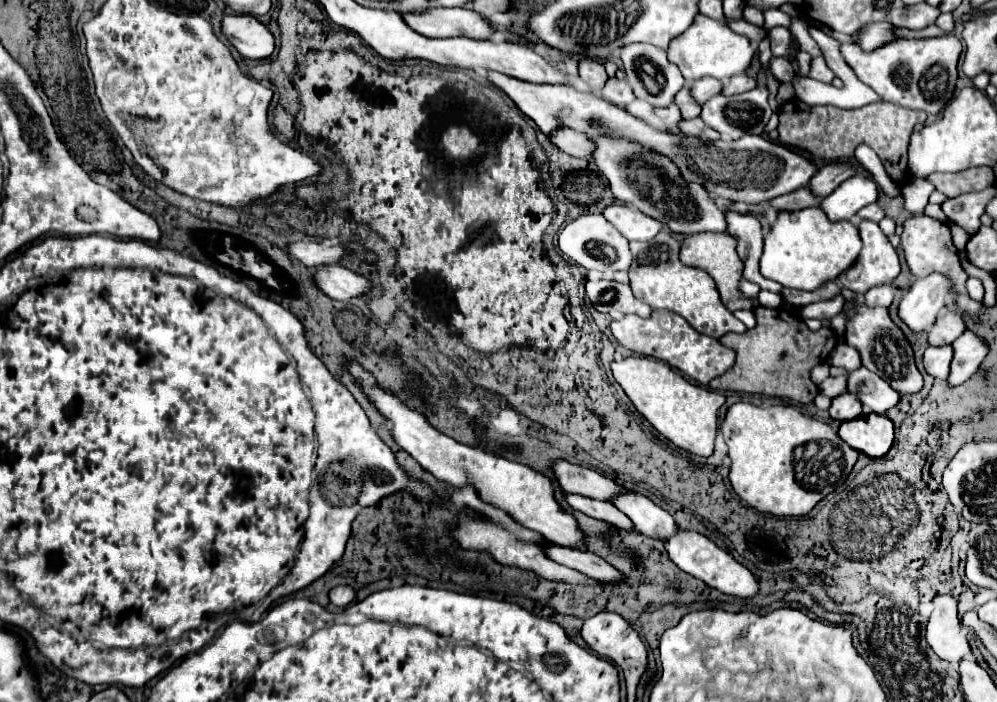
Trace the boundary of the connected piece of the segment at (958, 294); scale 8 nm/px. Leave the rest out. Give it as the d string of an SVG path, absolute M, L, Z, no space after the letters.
M919 214L919 216L911 216L903 222L903 234L901 234L901 246L903 246L903 252L905 252L905 260L907 260L907 266L909 270L913 272L915 278L925 278L933 272L939 272L943 274L945 278L949 278L951 282L951 294L955 294L955 306L959 308L961 314L965 314L969 320L977 322L979 320L979 310L981 310L981 304L971 300L967 296L967 290L965 290L965 282L967 282L967 274L965 270L961 268L959 264L959 256L957 256L957 248L953 246L953 240L951 240L951 232L947 228L947 224L939 222L939 220L933 220L925 214Z

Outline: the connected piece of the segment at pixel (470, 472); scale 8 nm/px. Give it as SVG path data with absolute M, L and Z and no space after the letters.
M347 364L347 370L353 376L357 376L357 380L363 386L363 392L371 398L371 402L377 406L377 410L393 424L395 442L405 452L409 452L425 470L429 470L437 480L449 482L451 486L473 486L485 504L501 508L517 524L521 524L533 532L539 532L543 538L547 538L555 544L581 548L583 534L579 532L575 518L569 512L561 510L561 506L553 498L553 486L547 476L543 476L543 474L535 472L533 468L523 466L519 462L483 452L477 446L467 446L467 444L461 444L461 442L445 436L435 426L431 426L425 416L417 414L415 410L405 408L393 394L381 390L375 384L375 380L369 380L369 374L363 372L357 364Z

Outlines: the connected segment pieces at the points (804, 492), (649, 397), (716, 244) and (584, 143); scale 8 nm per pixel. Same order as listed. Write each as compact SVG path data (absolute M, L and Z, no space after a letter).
M737 402L729 406L723 422L723 438L729 448L731 470L729 482L737 496L745 500L757 512L773 514L773 516L805 516L813 506L823 500L829 492L833 492L839 478L847 476L857 462L859 452L843 444L839 436L831 430L831 426L813 420L793 406L753 406L747 402Z
M627 356L611 364L613 378L625 390L633 406L651 422L651 426L671 440L675 446L697 454L711 456L717 436L717 410L725 404L725 396L691 384L669 364L645 356Z
M703 232L703 234L691 234L683 240L681 250L679 250L679 258L683 264L687 266L695 266L695 268L703 268L717 284L721 302L725 304L725 308L729 308L731 312L739 310L739 308L747 308L753 310L759 306L757 298L755 300L747 300L739 294L737 284L743 276L743 262L739 260L737 252L735 252L735 240L729 234L717 234L717 232Z
M557 132L555 140L551 140L559 150L567 152L569 156L575 158L583 158L583 160L593 160L593 152L595 152L595 144L591 138L587 136L579 136L579 132Z

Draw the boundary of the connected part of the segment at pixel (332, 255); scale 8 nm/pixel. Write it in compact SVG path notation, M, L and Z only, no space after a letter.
M299 240L299 242L291 242L287 244L287 254L299 262L303 262L305 266L313 268L319 264L337 264L343 256L345 250L339 246L321 246L315 240Z

